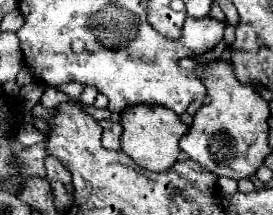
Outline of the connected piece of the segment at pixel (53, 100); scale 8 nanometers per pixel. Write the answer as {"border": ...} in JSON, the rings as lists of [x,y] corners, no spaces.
{"border":[[[46,88],[40,102],[42,102],[48,110],[54,110],[60,102],[70,102],[70,98],[68,98],[66,94],[62,94],[60,90],[56,90],[56,88]]]}

